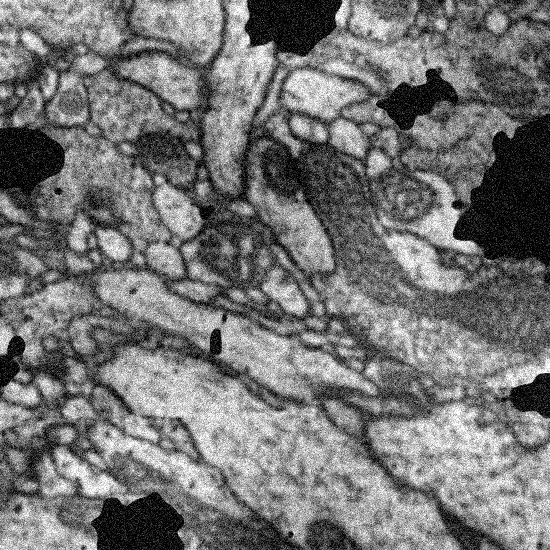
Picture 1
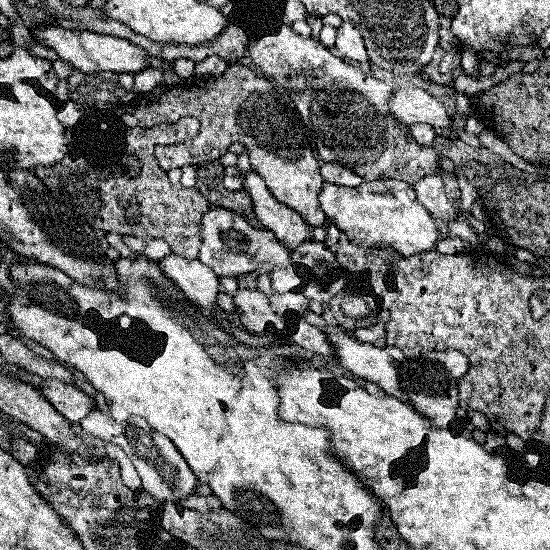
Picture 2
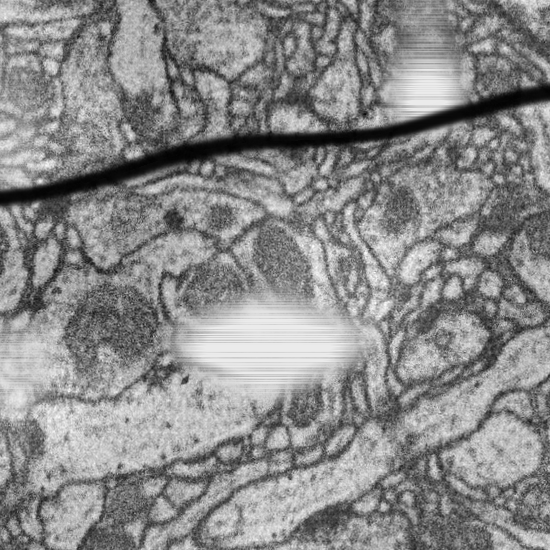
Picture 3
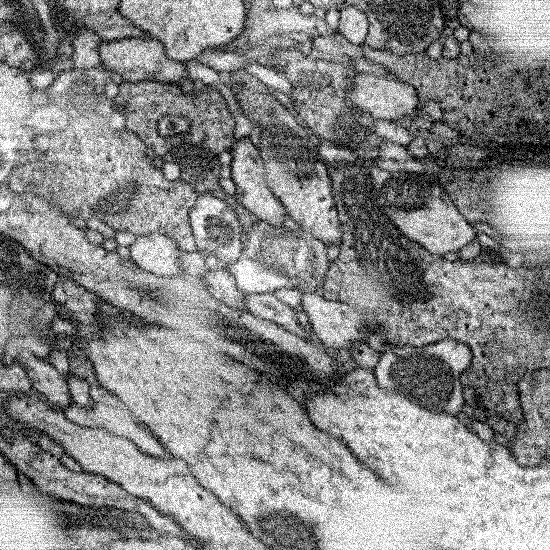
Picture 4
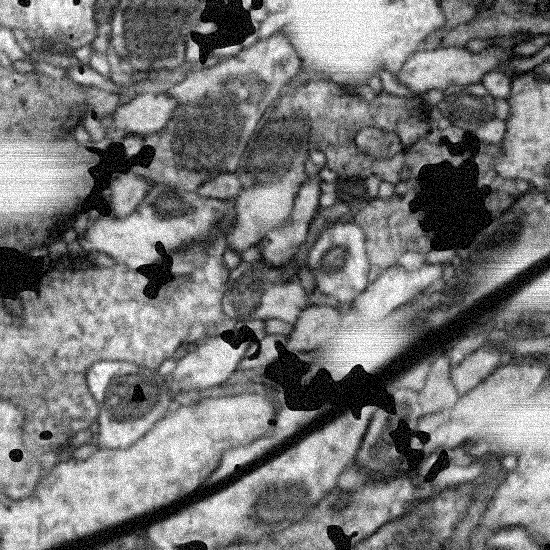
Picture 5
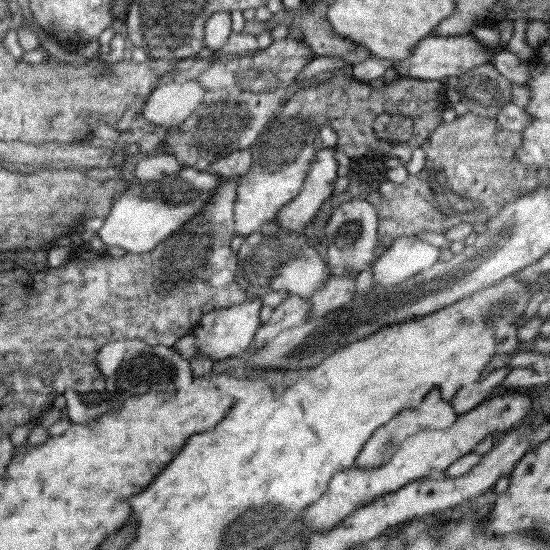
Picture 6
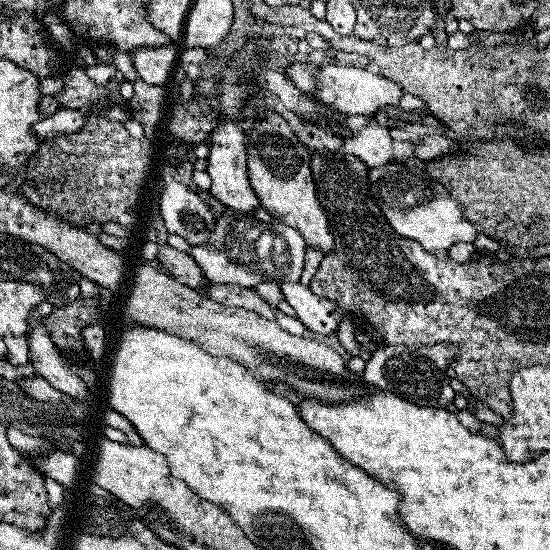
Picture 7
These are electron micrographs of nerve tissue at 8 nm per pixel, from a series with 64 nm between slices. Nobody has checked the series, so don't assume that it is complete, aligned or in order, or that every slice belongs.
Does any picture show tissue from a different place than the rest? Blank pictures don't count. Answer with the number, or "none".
3

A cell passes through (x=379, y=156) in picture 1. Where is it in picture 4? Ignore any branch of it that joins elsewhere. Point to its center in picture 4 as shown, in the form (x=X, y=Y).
(x=418, y=149)

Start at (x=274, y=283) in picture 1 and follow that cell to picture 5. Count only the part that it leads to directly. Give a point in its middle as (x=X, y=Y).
(x=214, y=358)

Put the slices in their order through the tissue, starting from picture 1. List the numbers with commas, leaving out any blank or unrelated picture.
1, 7, 4, 6, 5, 2

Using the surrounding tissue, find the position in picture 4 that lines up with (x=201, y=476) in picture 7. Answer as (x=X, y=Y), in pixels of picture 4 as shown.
(x=221, y=481)

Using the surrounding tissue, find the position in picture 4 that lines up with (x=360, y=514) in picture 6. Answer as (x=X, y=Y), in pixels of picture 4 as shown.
(x=169, y=513)

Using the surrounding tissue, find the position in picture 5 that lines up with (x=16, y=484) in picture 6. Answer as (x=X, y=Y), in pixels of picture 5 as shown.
(x=48, y=505)

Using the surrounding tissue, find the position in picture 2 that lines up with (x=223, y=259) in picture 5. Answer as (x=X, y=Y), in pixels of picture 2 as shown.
(x=338, y=237)

